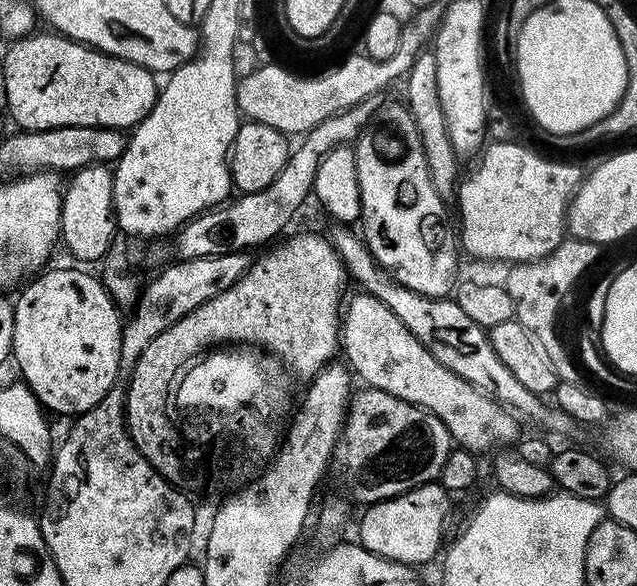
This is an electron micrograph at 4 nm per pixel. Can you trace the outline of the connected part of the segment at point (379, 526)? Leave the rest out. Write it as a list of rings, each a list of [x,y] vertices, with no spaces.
[[[438,481],[421,484],[397,496],[372,503],[359,522],[358,543],[391,562],[421,566],[437,552],[449,504],[448,491]]]

